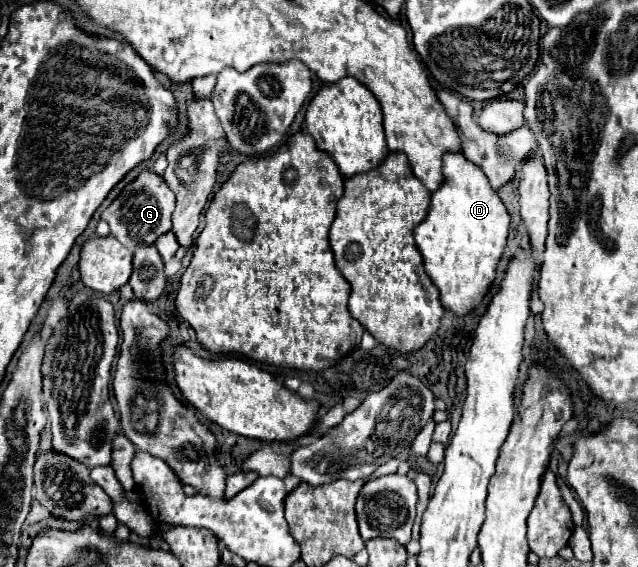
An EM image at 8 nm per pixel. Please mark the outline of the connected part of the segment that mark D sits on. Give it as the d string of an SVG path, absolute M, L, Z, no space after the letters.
M448 151L442 157L442 175L444 181L440 187L432 193L432 203L426 219L414 229L416 245L424 257L424 267L434 285L440 289L440 301L444 307L452 309L458 315L468 313L474 309L486 291L490 289L494 277L496 277L496 265L502 257L506 239L508 239L508 227L510 227L510 215L506 211L506 205L498 197L496 191L492 191L488 177L484 177L484 171L476 167L476 163L468 161L462 151Z

